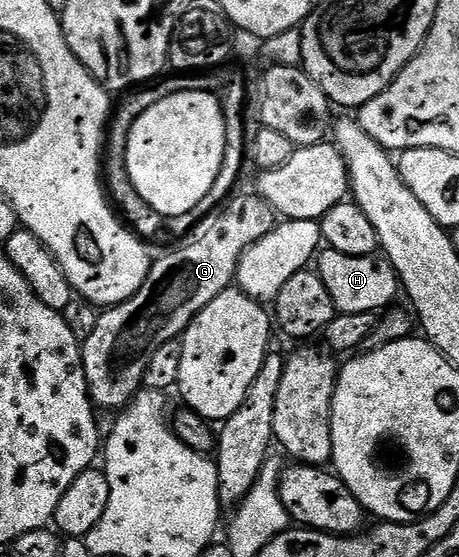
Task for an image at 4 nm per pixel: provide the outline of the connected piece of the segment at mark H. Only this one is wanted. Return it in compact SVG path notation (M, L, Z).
M325 247L315 257L314 270L322 278L322 286L330 290L330 298L334 302L337 313L366 314L367 312L383 313L389 306L397 302L396 295L401 295L400 280L392 263L386 258L373 254L370 256L351 256L338 250Z

